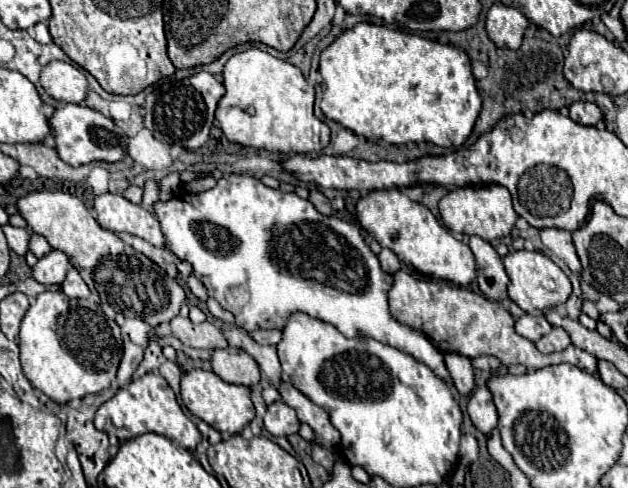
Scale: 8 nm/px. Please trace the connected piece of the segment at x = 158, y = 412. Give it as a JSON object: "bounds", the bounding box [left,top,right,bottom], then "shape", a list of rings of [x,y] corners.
{"bounds":[94,373,200,449],"shape":[[[146,373],[134,379],[128,387],[120,389],[112,399],[102,403],[96,411],[94,425],[104,433],[116,435],[120,441],[128,441],[144,433],[158,433],[168,437],[172,443],[182,445],[184,449],[196,449],[196,445],[200,443],[200,431],[184,415],[172,387],[158,373]]]}

